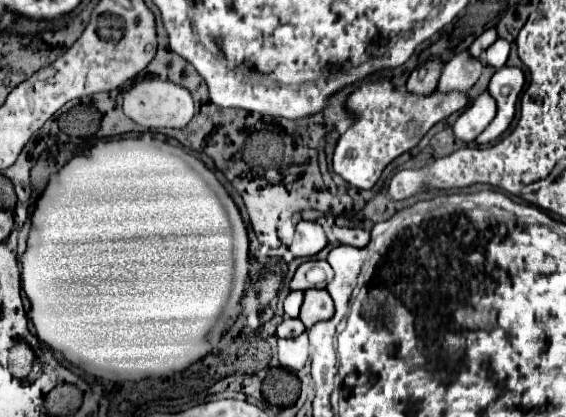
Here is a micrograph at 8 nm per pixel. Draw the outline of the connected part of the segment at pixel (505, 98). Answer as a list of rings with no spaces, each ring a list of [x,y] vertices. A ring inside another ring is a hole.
[[[502,67],[500,71],[494,73],[488,91],[498,103],[498,113],[492,119],[492,123],[478,135],[476,139],[478,143],[490,143],[508,129],[510,121],[514,119],[516,101],[518,101],[518,95],[522,93],[524,81],[526,81],[524,71],[518,67]]]

